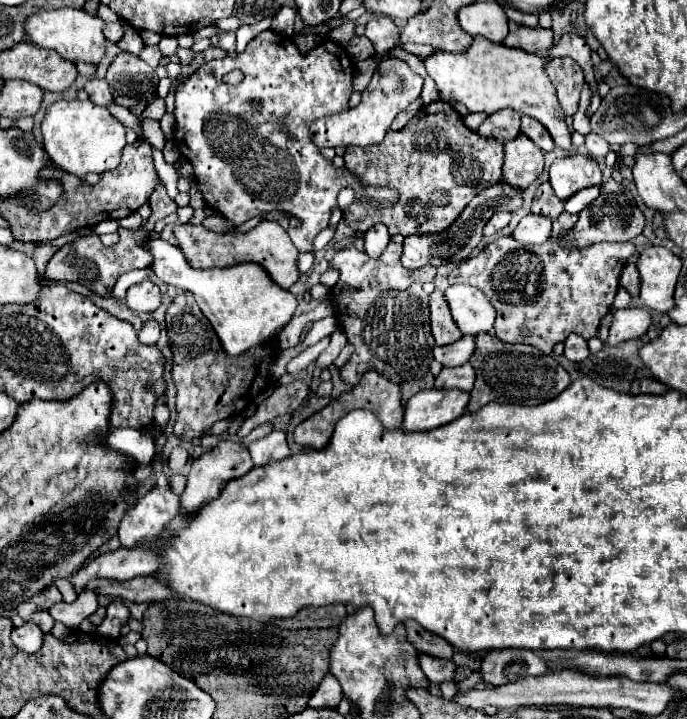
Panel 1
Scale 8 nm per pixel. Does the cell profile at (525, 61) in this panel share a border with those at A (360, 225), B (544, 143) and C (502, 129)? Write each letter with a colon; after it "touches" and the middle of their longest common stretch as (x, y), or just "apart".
A: touches (446, 101)
B: touches (540, 123)
C: touches (504, 108)

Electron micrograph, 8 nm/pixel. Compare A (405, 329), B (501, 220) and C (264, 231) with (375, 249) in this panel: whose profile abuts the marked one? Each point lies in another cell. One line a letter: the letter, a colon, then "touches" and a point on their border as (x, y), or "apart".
A: touches (380, 254)
B: apart
C: apart

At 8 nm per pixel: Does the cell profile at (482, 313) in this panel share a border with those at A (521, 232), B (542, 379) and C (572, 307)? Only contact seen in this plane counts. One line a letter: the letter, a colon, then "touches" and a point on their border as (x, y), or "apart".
A: apart
B: touches (483, 332)
C: touches (484, 295)

